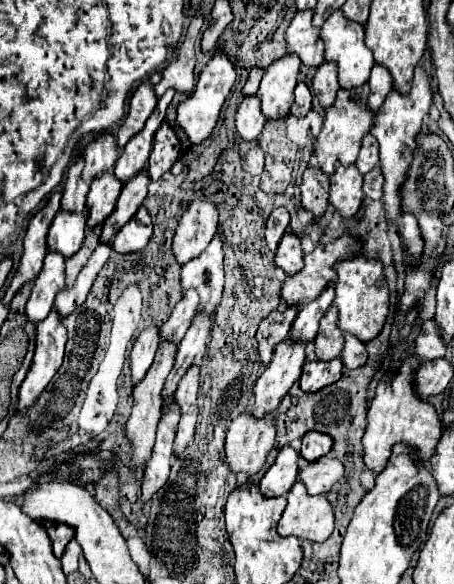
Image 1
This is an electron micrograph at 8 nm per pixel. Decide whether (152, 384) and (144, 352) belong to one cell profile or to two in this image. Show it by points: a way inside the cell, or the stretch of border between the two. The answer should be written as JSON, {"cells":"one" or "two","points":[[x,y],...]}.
{"cells":"two","points":[[135,385],[141,382],[148,373],[159,348],[159,343],[162,342]]}

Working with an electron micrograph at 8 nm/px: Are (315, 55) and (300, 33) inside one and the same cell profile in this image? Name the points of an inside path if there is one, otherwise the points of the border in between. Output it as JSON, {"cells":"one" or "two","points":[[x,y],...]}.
{"cells":"one","points":[[306,51]]}

